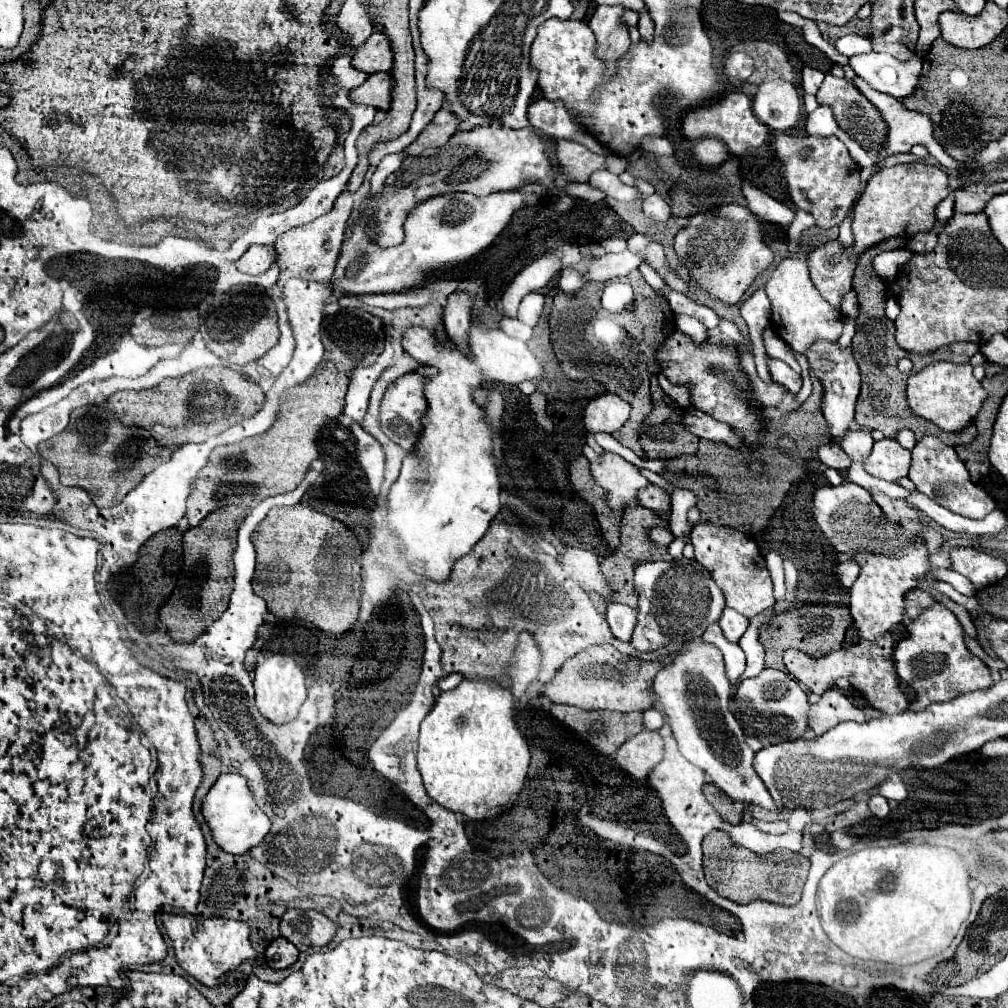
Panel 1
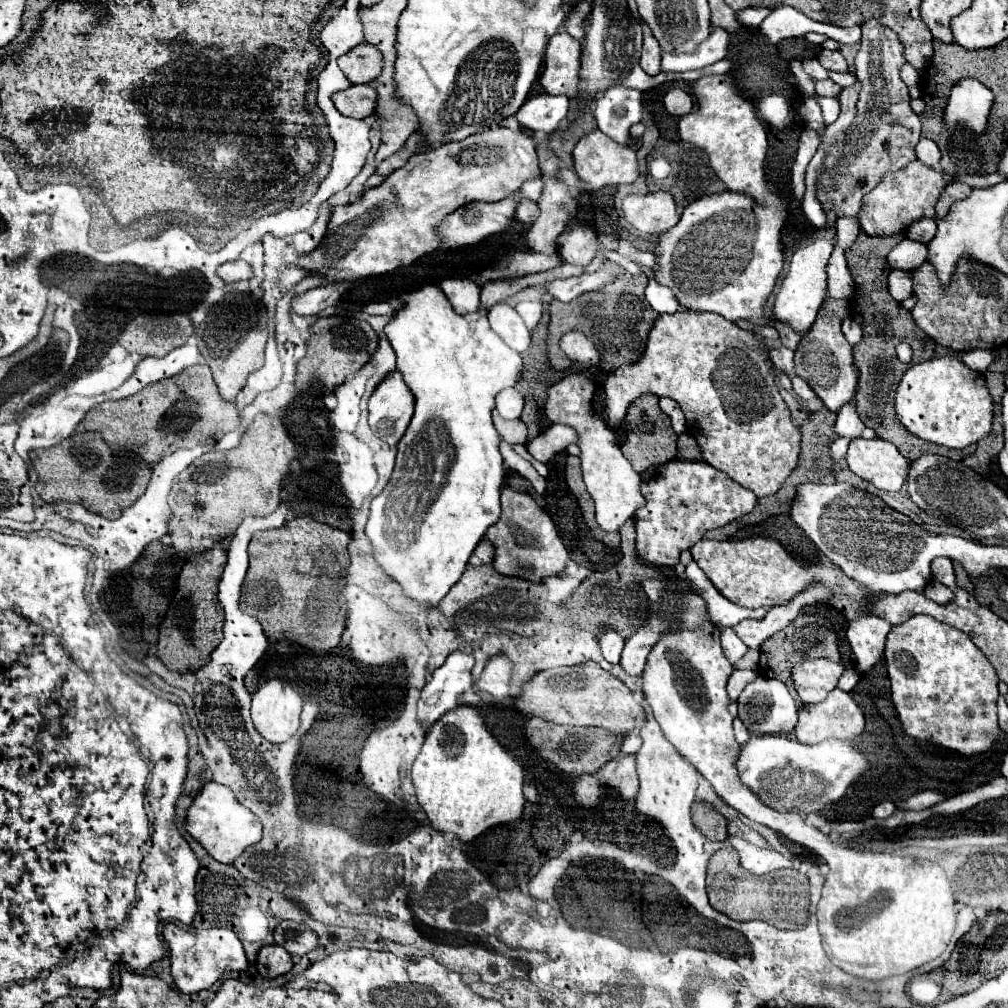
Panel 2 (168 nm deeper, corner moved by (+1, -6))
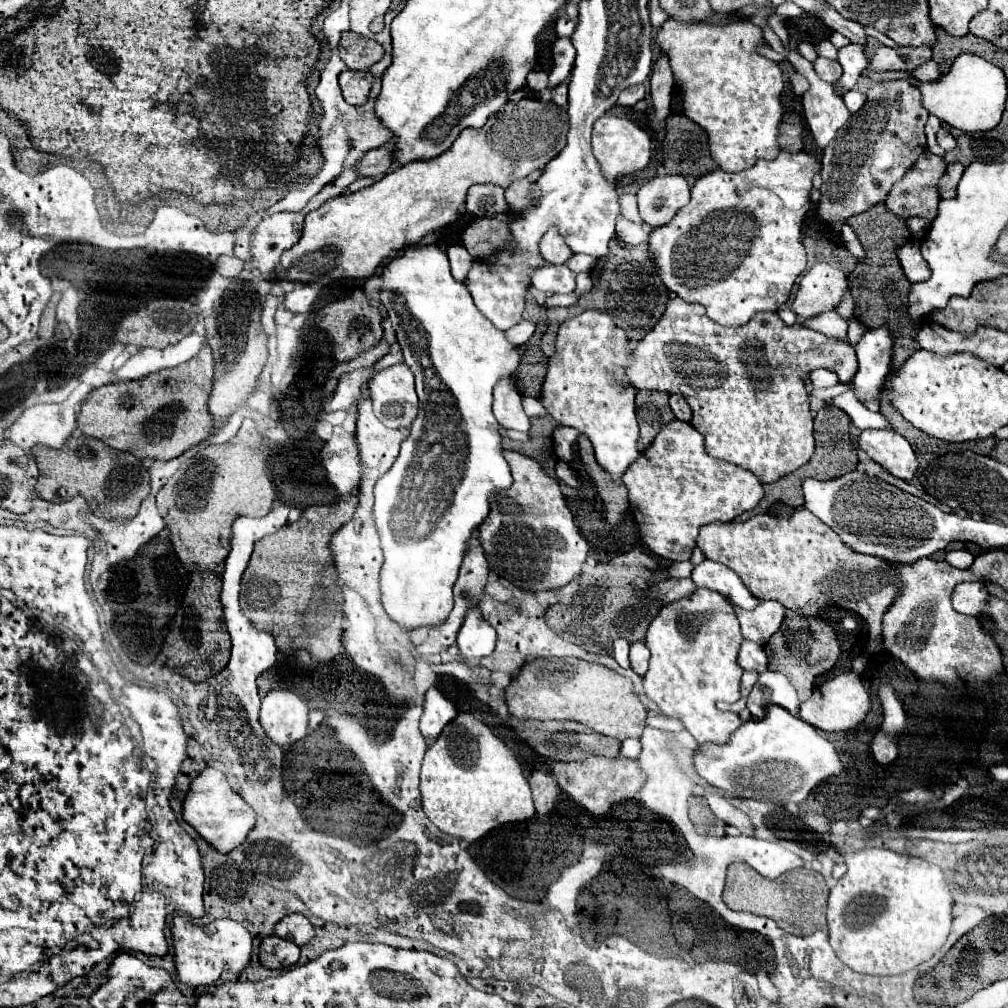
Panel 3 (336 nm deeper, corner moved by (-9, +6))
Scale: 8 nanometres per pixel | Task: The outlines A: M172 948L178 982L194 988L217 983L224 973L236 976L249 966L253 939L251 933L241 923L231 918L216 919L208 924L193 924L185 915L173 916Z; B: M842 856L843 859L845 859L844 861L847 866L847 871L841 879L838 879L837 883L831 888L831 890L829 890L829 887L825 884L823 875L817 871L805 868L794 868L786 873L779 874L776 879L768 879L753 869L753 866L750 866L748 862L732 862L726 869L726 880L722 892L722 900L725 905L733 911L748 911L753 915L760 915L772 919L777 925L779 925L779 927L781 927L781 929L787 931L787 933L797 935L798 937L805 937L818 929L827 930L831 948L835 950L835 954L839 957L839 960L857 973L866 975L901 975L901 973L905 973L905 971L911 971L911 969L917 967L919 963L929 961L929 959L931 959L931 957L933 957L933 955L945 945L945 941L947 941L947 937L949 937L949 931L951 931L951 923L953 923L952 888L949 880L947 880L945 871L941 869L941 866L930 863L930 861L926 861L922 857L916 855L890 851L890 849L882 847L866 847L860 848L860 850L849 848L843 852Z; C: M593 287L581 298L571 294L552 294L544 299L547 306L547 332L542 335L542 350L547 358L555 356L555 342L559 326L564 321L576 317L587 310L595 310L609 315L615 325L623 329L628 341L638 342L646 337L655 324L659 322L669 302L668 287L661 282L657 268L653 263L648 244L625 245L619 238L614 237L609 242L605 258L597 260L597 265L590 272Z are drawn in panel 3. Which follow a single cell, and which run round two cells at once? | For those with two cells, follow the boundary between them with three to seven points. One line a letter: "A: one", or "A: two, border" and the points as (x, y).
A: one
B: two, border (830, 890), (827, 895), (825, 909), (825, 927), (827, 929)
C: two, border (578, 298), (570, 305), (547, 308)

